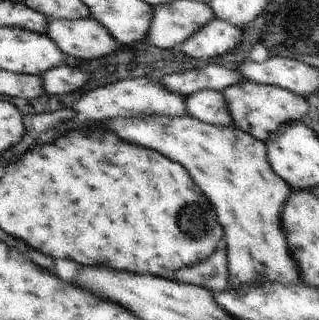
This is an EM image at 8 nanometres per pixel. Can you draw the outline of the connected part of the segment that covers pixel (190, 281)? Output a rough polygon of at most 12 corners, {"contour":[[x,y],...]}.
{"contour":[[227,252],[176,270],[171,279],[229,291]]}

